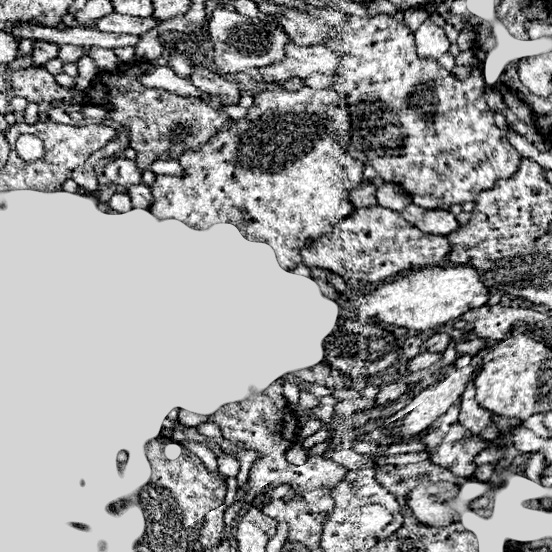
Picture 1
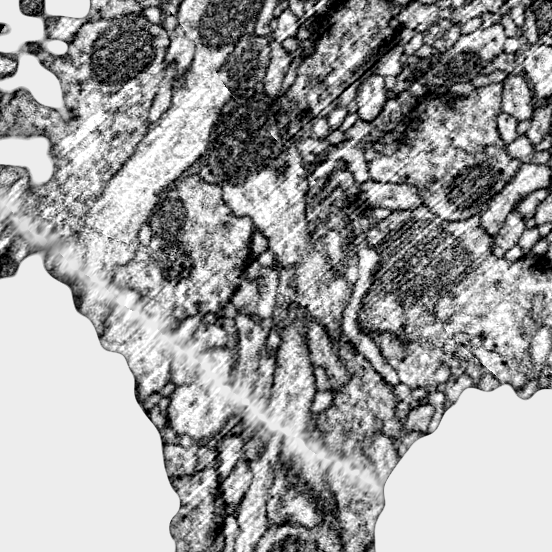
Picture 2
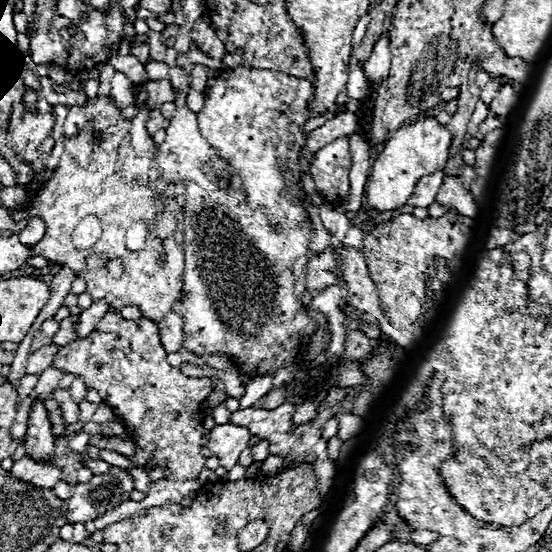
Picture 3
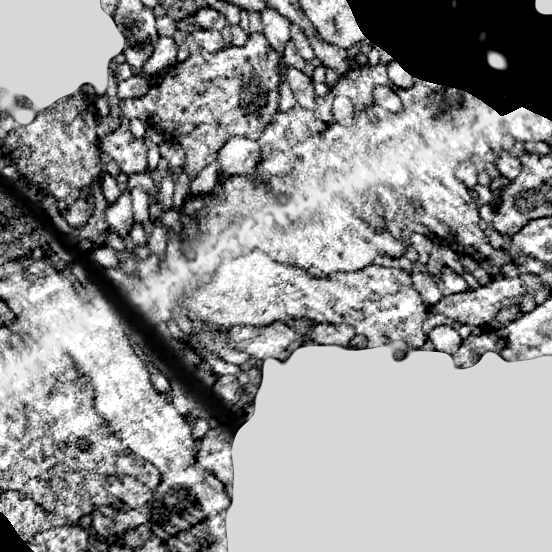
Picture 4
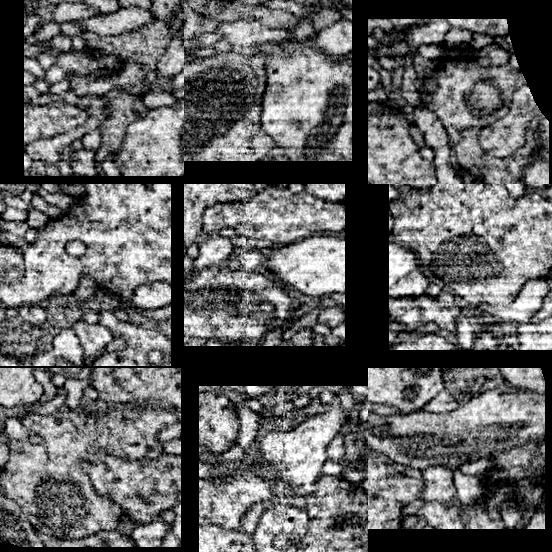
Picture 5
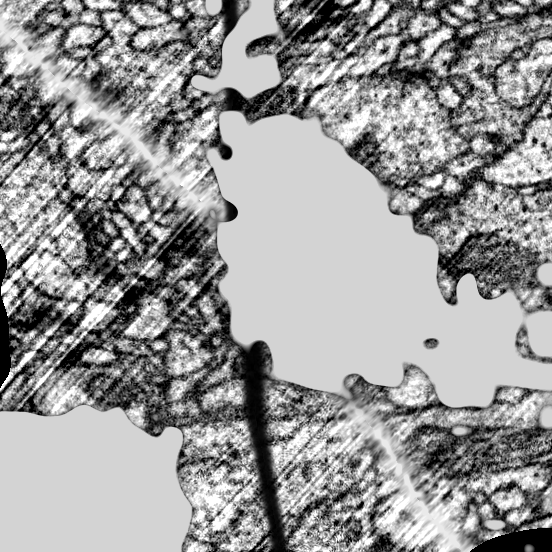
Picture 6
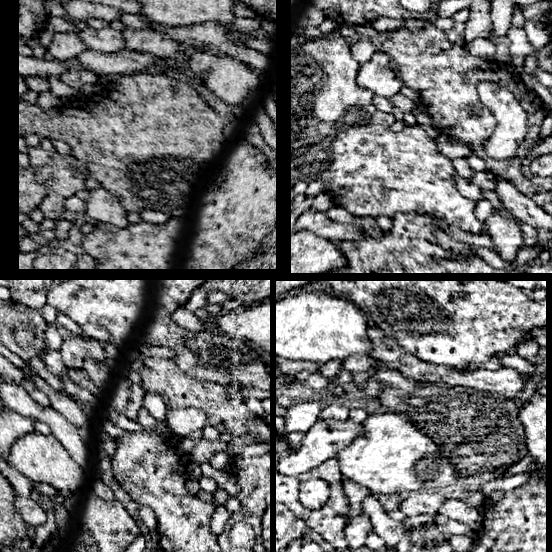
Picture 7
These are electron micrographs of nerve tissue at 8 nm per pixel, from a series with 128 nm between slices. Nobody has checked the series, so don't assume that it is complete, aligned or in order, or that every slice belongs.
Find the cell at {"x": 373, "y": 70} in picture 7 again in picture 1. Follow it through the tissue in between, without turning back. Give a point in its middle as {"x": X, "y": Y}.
{"x": 430, "y": 41}

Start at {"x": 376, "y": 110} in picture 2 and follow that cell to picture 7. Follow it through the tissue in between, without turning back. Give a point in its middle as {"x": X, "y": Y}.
{"x": 106, "y": 209}

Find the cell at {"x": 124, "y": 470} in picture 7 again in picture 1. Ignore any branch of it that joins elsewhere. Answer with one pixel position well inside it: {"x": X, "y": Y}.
{"x": 251, "y": 409}

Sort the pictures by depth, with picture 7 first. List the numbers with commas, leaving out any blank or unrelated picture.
7, 1, 5, 6, 3, 4, 2

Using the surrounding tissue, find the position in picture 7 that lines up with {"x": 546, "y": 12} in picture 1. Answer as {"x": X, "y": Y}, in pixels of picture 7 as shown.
{"x": 504, "y": 88}

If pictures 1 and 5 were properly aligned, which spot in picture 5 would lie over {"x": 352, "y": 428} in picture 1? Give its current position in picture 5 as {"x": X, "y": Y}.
{"x": 287, "y": 424}

